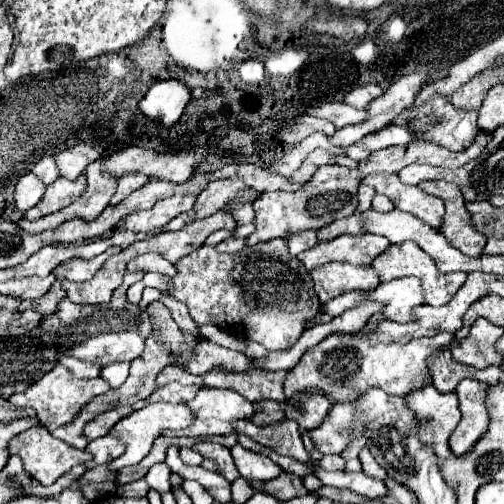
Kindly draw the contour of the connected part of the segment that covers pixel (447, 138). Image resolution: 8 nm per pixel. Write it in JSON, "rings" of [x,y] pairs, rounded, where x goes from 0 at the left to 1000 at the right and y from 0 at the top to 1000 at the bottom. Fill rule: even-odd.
{"rings":[[[857,190],[845,206],[837,206],[833,214],[813,222],[810,234],[810,254],[825,266],[829,278],[845,278],[845,282],[861,282],[869,290],[881,290],[897,302],[913,302],[921,294],[929,294],[944,266],[948,266],[948,250],[944,250],[944,222],[940,218],[925,218],[913,222],[909,214],[901,214],[893,206],[889,194],[881,190]]]}

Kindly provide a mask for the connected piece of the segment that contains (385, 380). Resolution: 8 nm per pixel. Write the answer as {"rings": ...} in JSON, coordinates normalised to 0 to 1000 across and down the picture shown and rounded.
{"rings":[[[655,663],[647,675],[615,690],[563,754],[563,782],[639,778],[655,798],[694,798],[730,770],[758,770],[770,782],[806,786],[817,770],[853,758],[845,710],[869,690],[885,690],[897,663],[865,663],[865,671],[833,671],[810,683],[746,683],[734,687],[722,667]]]}

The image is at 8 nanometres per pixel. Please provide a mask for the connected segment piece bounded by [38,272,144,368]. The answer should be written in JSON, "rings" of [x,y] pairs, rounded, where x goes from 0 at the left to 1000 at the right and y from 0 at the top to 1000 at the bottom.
{"rings":[[[278,540],[270,544],[250,544],[246,563],[226,579],[222,595],[214,603],[151,603],[135,591],[127,591],[107,623],[95,623],[79,635],[75,647],[75,671],[99,687],[111,690],[119,702],[147,706],[163,718],[179,722],[198,722],[198,730],[222,722],[222,718],[262,718],[266,710],[278,706],[286,690],[286,675],[274,663],[274,607],[258,603],[250,591],[250,575],[282,552]]]}

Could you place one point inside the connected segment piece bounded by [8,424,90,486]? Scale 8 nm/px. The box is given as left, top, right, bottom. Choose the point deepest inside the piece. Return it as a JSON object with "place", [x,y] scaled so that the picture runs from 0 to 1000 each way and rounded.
{"place":[89,907]}

